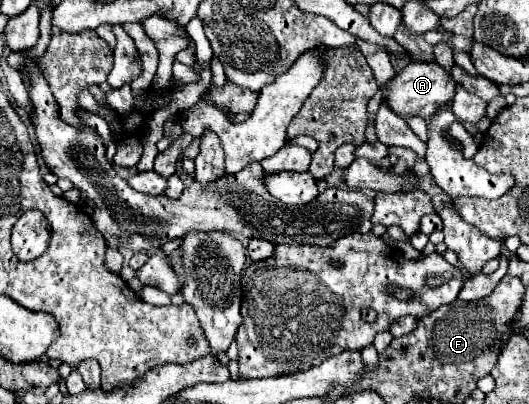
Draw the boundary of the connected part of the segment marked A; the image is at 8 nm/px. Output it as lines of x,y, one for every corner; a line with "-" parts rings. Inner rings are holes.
411,62
391,80
391,84
387,88
389,90
387,90
385,100
387,100
389,108
395,110
401,118
417,114
417,116
423,116
425,120
429,120
437,110
441,110
441,106
445,106
449,100
453,100
457,82
437,62

